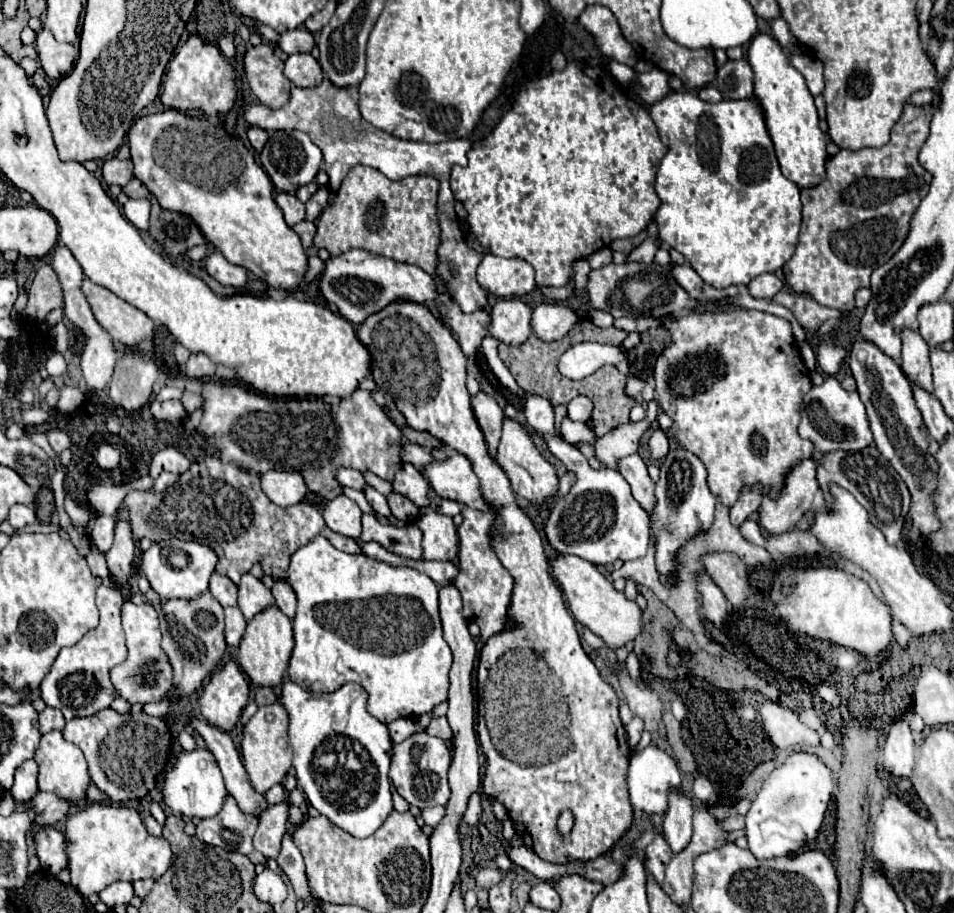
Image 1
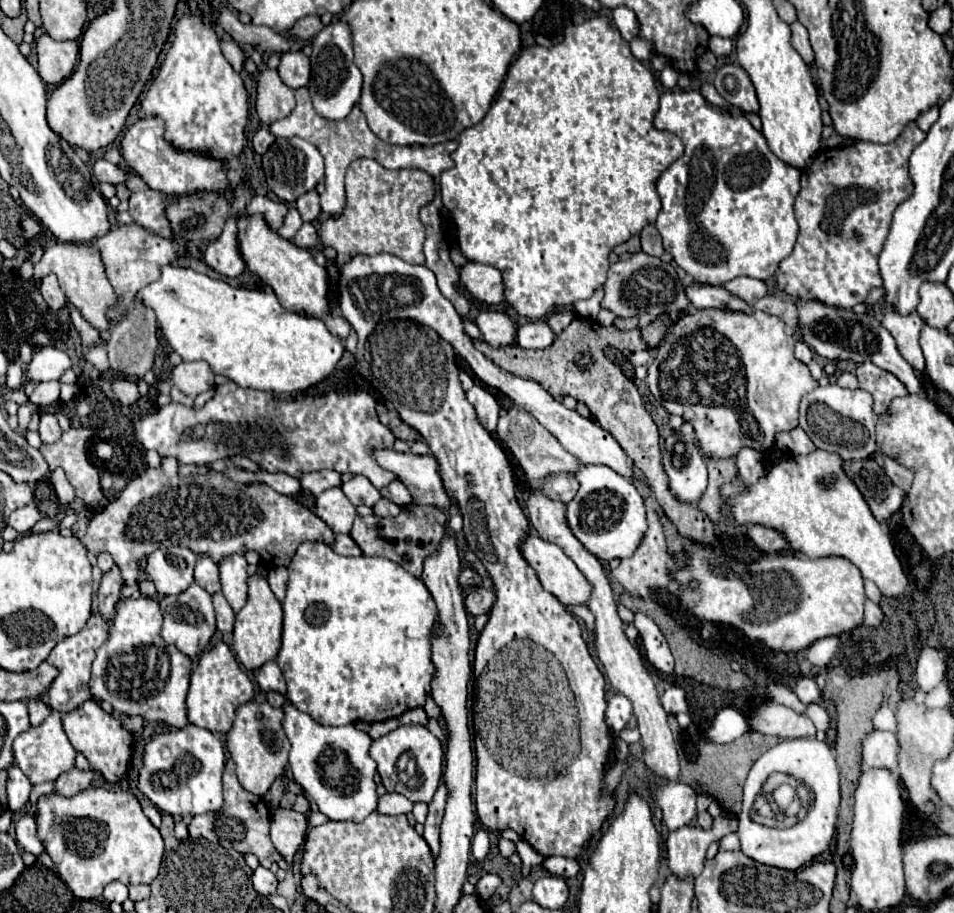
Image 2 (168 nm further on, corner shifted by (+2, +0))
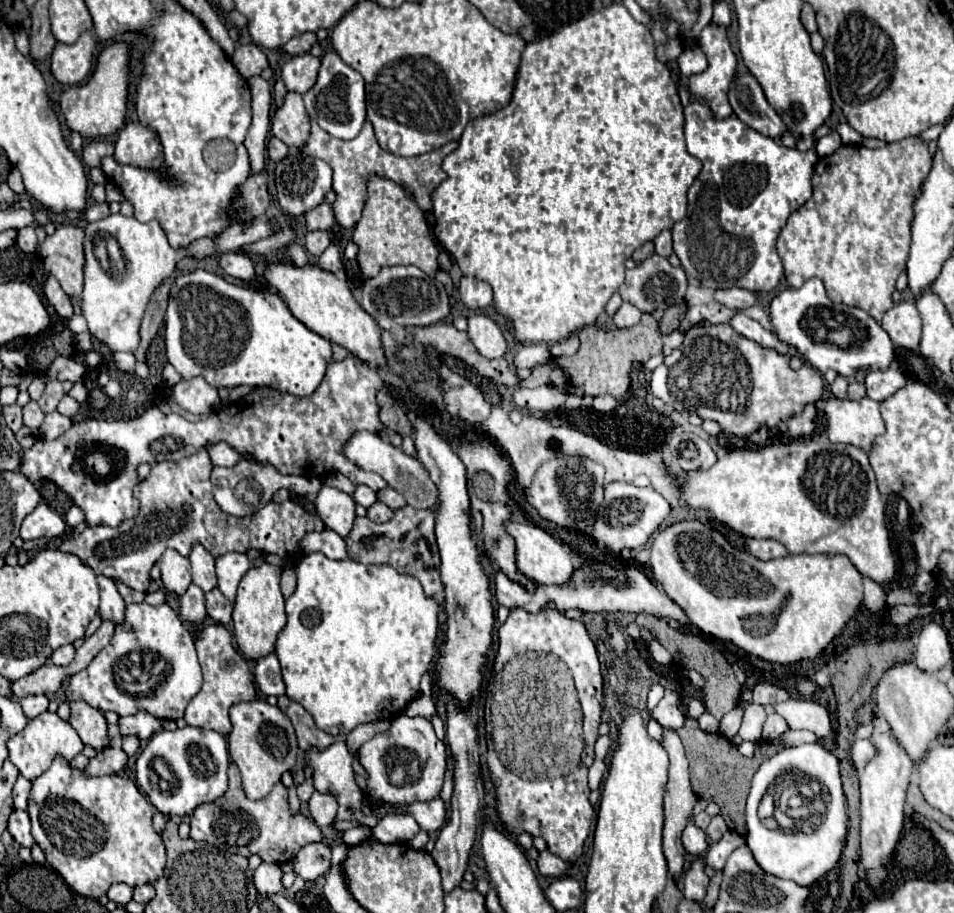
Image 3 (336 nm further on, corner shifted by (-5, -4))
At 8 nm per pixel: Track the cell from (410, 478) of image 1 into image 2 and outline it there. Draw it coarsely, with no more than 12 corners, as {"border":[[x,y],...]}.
{"border":[[395,479],[381,489],[381,497],[405,507],[413,501],[407,487]]}

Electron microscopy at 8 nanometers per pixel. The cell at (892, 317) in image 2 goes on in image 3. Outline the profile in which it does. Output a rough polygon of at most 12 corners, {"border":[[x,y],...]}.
{"border":[[914,303],[886,311],[882,327],[898,347],[918,349],[922,319]]}

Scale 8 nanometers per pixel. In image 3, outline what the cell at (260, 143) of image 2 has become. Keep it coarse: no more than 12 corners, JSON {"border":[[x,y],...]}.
{"border":[[278,137],[268,141],[268,155],[280,161],[288,155],[288,145]]}

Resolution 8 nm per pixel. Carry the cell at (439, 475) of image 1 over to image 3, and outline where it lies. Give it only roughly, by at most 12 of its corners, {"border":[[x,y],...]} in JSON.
{"border":[[370,431],[344,455],[382,475],[414,509],[430,509],[430,479],[416,457]]}

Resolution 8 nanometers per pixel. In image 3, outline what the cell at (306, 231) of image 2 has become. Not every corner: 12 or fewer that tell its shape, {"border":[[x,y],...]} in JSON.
{"border":[[310,231],[306,235],[306,251],[312,257],[322,255],[330,245],[326,231]]}

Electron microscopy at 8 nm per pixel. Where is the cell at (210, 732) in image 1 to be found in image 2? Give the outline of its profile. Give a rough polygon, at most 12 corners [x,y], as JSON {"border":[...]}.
{"border":[[151,597],[117,607],[89,691],[115,711],[189,725],[193,661]]}

